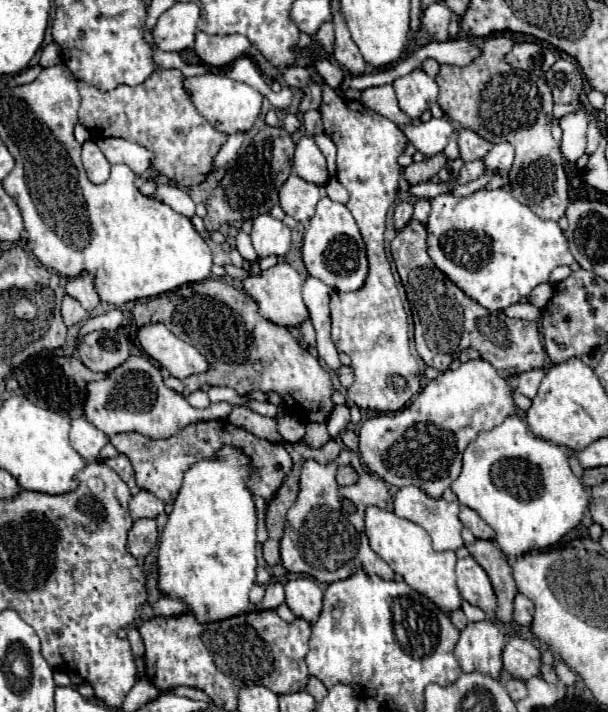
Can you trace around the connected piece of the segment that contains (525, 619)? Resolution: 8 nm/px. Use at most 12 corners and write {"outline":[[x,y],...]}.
{"outline":[[514,598],[514,622],[528,626],[534,616],[532,600]]}

